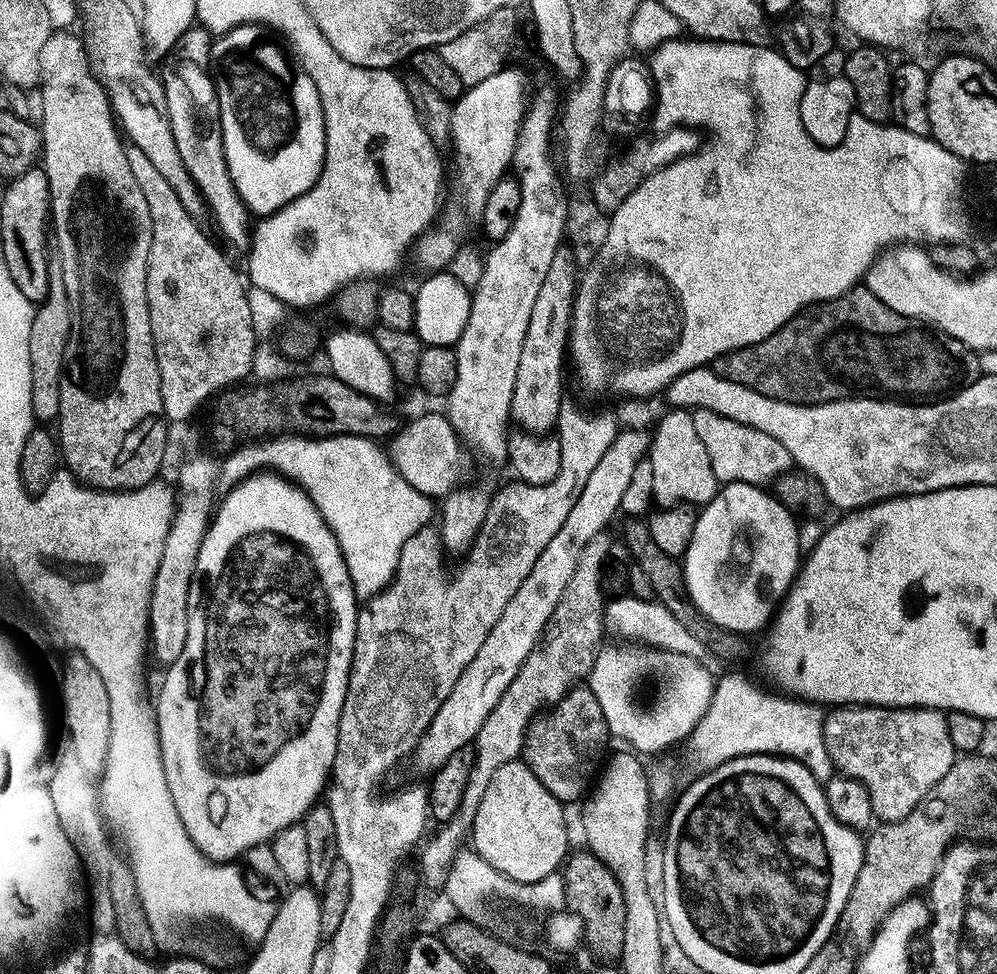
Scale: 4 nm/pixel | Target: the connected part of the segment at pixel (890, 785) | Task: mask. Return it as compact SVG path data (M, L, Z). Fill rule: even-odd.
M836 706L831 711L824 718L826 754L830 754L832 767L839 775L854 778L866 786L877 821L901 820L909 816L931 788L946 778L946 770L950 770L958 758L946 730L946 715L935 708Z

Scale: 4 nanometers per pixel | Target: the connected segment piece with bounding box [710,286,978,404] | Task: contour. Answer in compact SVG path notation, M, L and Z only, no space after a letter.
M857 286L848 292L843 292L838 298L822 300L818 304L810 304L807 308L800 309L777 332L770 334L762 342L748 344L745 348L735 348L733 352L713 360L710 366L716 376L725 376L730 382L738 382L750 390L758 390L758 394L766 394L766 398L778 398L791 404L825 404L831 400L850 400L853 398L892 398L897 395L895 392L900 388L900 380L905 380L908 383L909 390L912 392L924 391L944 394L957 387L956 380L960 380L959 383L961 385L972 384L976 381L978 356L975 351L966 351L964 345L957 342L952 336L940 331L939 328L929 326L919 320L911 320L909 316L903 316L894 310L890 310L890 306L883 304L867 286Z

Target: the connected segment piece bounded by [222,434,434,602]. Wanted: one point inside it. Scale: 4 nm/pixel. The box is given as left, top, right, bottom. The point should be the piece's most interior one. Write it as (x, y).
(371, 510)

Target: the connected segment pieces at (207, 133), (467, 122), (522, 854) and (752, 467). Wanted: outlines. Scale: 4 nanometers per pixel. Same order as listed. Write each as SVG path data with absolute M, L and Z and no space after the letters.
M193 26L185 33L178 48L180 61L176 64L176 80L172 76L163 77L168 121L174 130L174 142L178 142L178 154L204 197L210 216L212 212L213 222L220 227L230 247L244 250L250 244L250 213L236 192L226 166L218 80L214 72L212 76L212 40L213 33L203 26Z
M505 66L490 74L482 82L465 87L460 99L452 104L452 164L456 167L456 180L460 183L460 192L468 196L468 208L472 214L478 214L486 202L486 194L494 190L496 183L509 171L512 154L516 149L516 138L520 133L520 124L524 121L526 95L524 96L524 76L513 66Z
M519 759L511 760L498 766L498 770L494 770L494 778L490 778L490 786L486 786L486 794L482 794L478 814L474 814L474 822L470 829L471 847L494 870L509 876L519 884L533 884L547 876L555 876L561 871L570 852L568 824L564 821L564 810L566 810L565 805L542 786L524 762Z
M701 408L692 412L692 421L694 430L698 430L698 438L702 438L702 446L706 446L706 454L710 454L710 462L714 466L717 481L724 484L746 482L768 486L776 477L793 467L786 446L782 446L778 438L770 438L770 434L762 434L762 430L754 430L754 426L746 426L742 422L722 418L722 414L714 414L710 410Z

